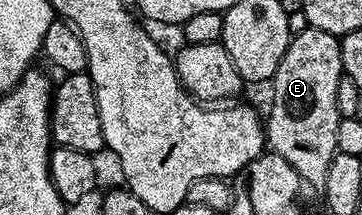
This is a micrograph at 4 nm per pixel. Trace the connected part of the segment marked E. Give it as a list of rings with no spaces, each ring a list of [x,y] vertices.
[[[304,28],[292,35],[289,39],[289,47],[287,52],[283,52],[283,60],[279,60],[279,68],[275,72],[275,76],[271,79],[271,87],[273,86],[273,103],[269,106],[269,122],[267,118],[267,146],[270,151],[279,156],[283,156],[283,160],[287,160],[287,164],[291,164],[291,168],[295,168],[295,172],[301,177],[302,183],[306,187],[317,186],[324,187],[325,177],[327,176],[327,164],[331,164],[334,154],[337,153],[337,145],[335,144],[335,128],[337,127],[338,113],[335,104],[335,88],[339,88],[339,80],[342,78],[341,73],[341,39],[338,35],[331,32],[323,32],[312,28]]]

